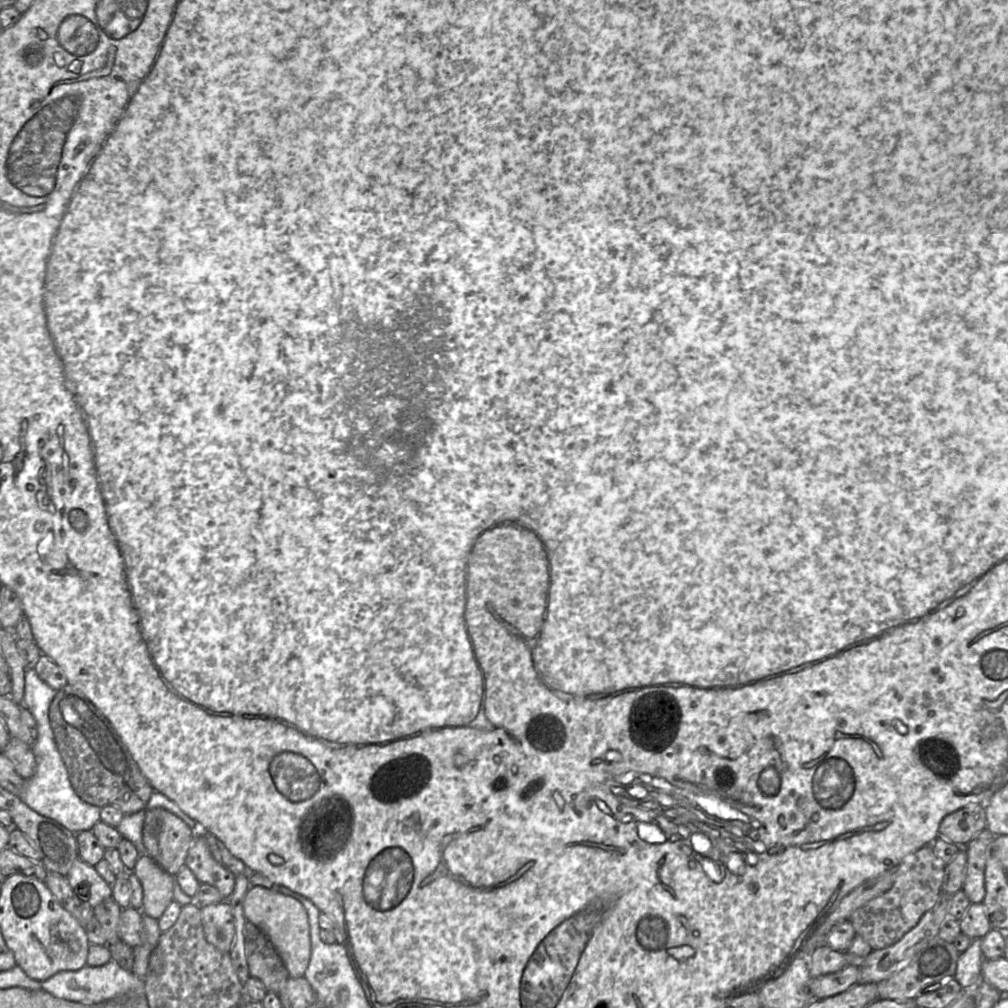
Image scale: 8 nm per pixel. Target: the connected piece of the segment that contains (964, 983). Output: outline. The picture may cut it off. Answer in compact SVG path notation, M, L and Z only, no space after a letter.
M981 938L974 939L968 949L959 955L954 979L963 989L972 989L981 980L984 962L981 945Z

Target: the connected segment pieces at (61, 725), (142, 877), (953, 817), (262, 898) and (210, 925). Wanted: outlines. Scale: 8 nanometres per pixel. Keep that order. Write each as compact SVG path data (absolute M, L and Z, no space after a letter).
M69 684L58 690L49 707L49 721L72 787L82 801L99 808L112 805L124 815L147 810L153 787L110 721L83 693Z
M140 855L132 871L143 888L141 912L158 920L174 900L174 876L148 855Z
M969 804L942 819L939 837L965 848L966 844L986 828L985 805Z
M250 886L244 898L243 910L246 919L257 926L273 944L289 976L304 977L311 958L311 939L308 915L303 905L278 891Z
M225 900L201 906L205 939L222 952L229 952L235 940L235 917Z

